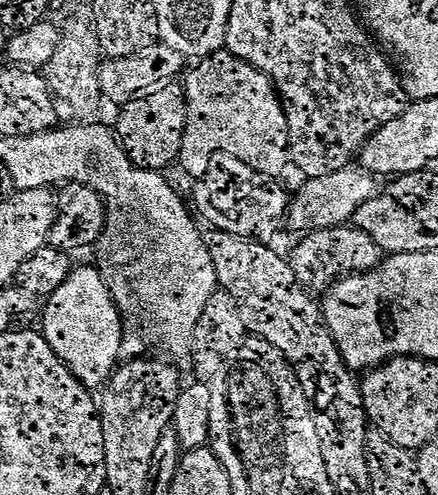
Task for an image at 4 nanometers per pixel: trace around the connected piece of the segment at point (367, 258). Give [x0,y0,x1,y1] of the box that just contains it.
[290,225,382,288]

